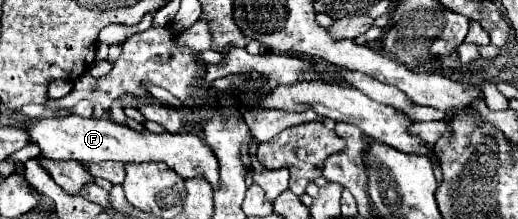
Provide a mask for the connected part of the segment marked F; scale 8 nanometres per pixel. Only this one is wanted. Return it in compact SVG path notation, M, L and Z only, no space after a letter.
M77 115L57 117L57 119L33 119L29 127L31 143L41 147L41 153L49 159L75 159L79 163L101 163L101 161L161 161L183 179L205 177L217 191L219 165L213 157L213 149L205 145L203 139L191 133L151 133L147 129L135 131L125 125L117 125L111 119L83 119Z

